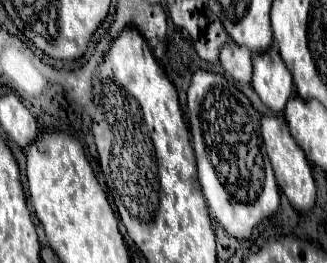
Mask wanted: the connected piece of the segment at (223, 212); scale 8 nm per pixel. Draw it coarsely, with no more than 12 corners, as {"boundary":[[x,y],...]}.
{"boundary":[[195,71],[191,141],[209,211],[247,239],[279,209],[261,115]]}

